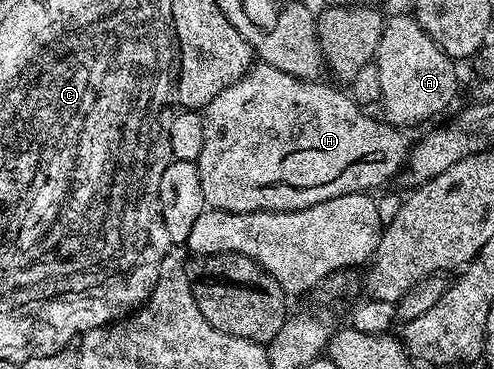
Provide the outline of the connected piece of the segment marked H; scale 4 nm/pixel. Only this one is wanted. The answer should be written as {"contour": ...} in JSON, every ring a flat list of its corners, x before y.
{"contour":[[255,63,240,81,210,101,203,113,205,147,197,162,206,208,234,213,301,211,325,199,337,199,337,195,375,191,406,166,406,132,378,116,370,117,350,92,323,83,319,79,302,81,272,65]]}

